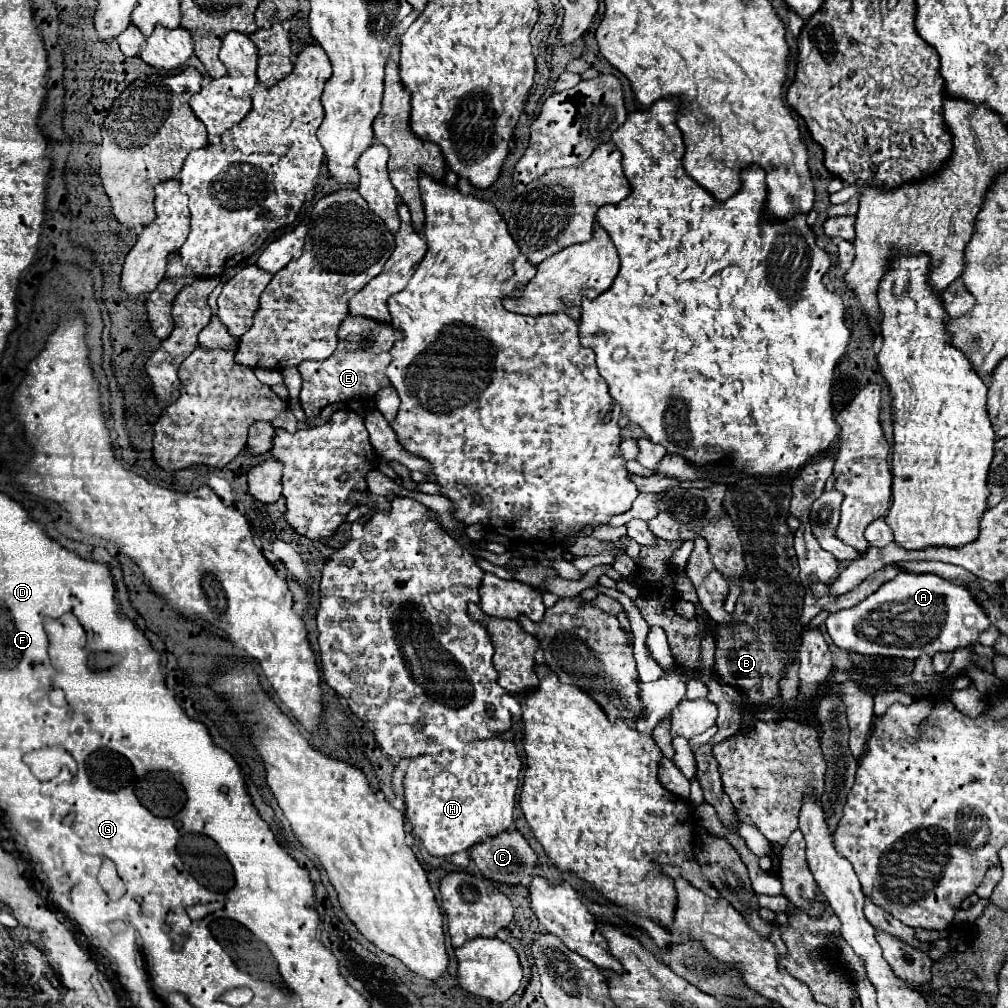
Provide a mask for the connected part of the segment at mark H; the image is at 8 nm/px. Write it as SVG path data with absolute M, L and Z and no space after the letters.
M499 737L465 743L465 747L457 753L449 751L449 771L427 769L425 759L413 759L405 773L405 783L403 783L405 807L413 823L413 835L421 839L421 843L431 855L449 859L453 853L465 851L471 845L509 829L509 825L513 823L511 807L515 809L515 789L519 783L519 771L521 771L521 759L515 751L515 745Z

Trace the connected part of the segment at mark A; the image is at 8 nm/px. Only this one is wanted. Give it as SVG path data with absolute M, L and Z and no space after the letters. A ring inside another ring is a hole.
M903 571L855 607L833 613L825 625L833 643L845 651L917 659L923 653L933 657L937 651L975 643L977 635L989 627L989 619L963 585L931 573Z

